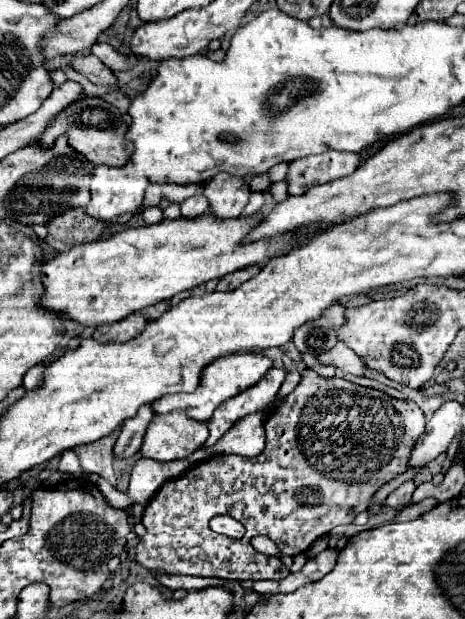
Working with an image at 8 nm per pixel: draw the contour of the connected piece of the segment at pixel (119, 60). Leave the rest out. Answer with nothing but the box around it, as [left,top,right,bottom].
[90,43,138,71]

